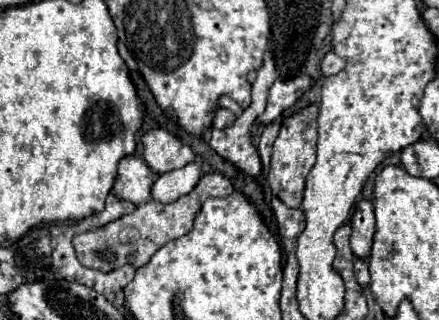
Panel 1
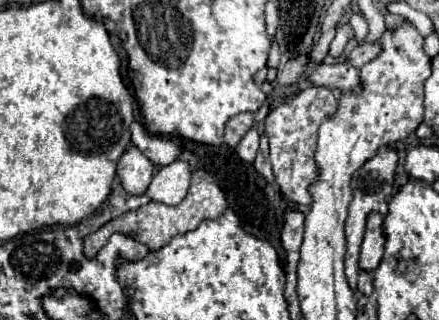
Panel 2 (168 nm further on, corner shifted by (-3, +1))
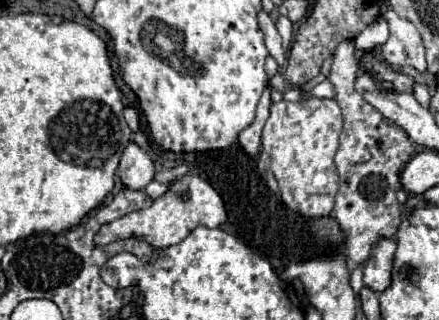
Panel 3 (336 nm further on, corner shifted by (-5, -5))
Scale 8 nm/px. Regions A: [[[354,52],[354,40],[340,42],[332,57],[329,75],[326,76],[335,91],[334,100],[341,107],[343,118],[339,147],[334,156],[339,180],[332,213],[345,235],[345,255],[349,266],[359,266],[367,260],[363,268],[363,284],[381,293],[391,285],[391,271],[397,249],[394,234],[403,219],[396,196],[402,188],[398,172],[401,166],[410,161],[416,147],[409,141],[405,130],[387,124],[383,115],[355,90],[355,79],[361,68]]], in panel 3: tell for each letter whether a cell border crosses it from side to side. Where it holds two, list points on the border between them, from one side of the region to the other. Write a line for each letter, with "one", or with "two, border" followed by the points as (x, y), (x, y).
A: two, border (393, 237), (382, 236), (370, 248), (367, 259)

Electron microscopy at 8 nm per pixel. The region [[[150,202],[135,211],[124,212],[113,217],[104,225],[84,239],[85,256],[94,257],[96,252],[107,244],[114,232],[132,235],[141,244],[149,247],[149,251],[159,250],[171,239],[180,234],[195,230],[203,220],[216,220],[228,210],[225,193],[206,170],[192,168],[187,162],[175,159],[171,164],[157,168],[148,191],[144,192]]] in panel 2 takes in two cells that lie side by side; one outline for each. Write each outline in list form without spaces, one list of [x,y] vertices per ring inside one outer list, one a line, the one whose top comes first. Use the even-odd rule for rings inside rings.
[[[175,159],[171,164],[157,168],[149,184],[147,194],[150,201],[176,206],[188,193],[193,168],[187,162]]]
[[[196,167],[193,168],[190,187],[185,198],[176,206],[168,206],[160,202],[150,201],[147,205],[138,208],[135,211],[124,212],[123,215],[113,217],[104,225],[84,239],[85,256],[94,257],[96,252],[107,244],[109,237],[114,232],[132,235],[141,244],[149,247],[149,251],[159,250],[166,246],[171,239],[180,234],[185,234],[195,230],[203,220],[216,220],[228,210],[228,203],[225,199],[225,193],[213,179],[213,175],[206,170]]]

